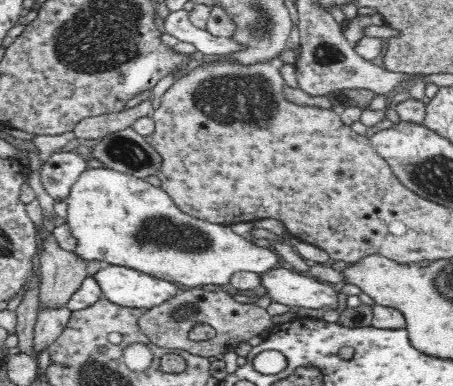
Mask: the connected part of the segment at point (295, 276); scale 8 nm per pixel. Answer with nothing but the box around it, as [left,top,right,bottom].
[259,268,337,309]

